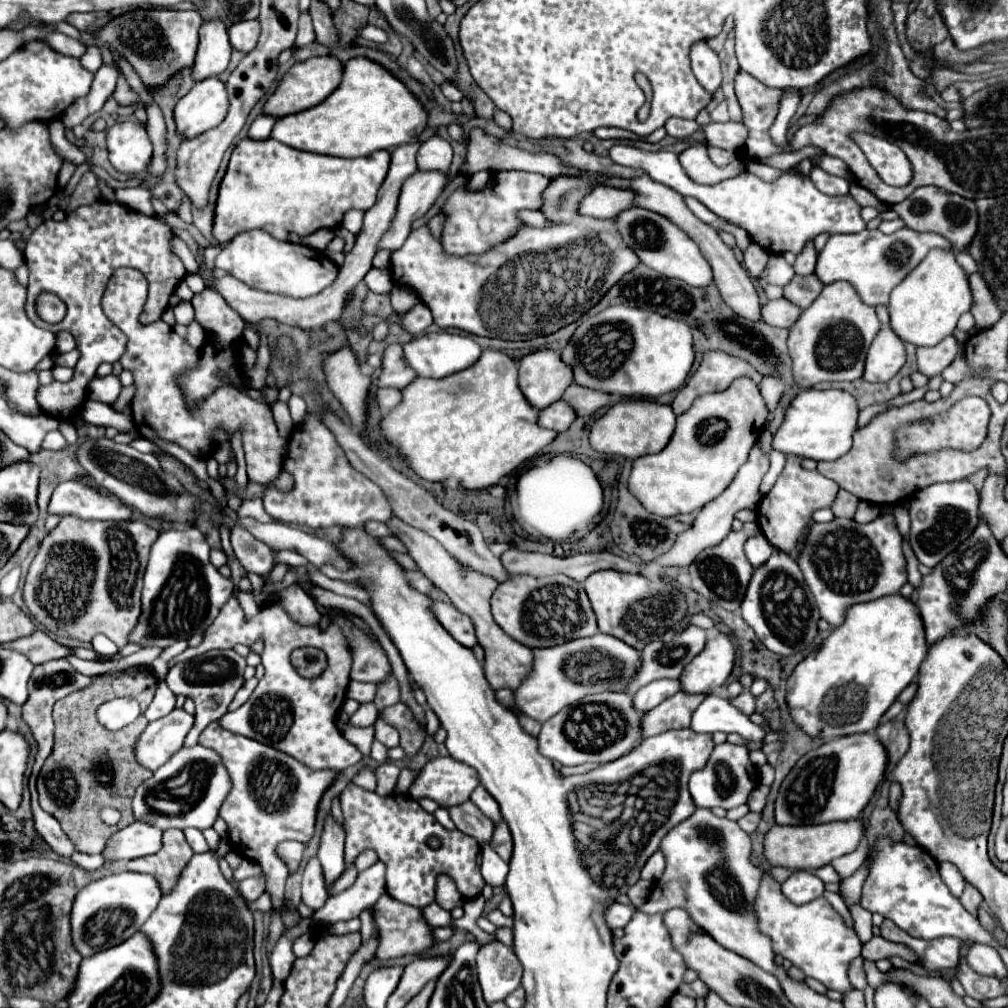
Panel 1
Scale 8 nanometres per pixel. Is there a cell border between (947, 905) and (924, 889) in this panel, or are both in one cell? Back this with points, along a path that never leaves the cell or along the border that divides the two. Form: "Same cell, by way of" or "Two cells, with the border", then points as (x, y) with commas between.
Same cell, by way of (936, 897)

